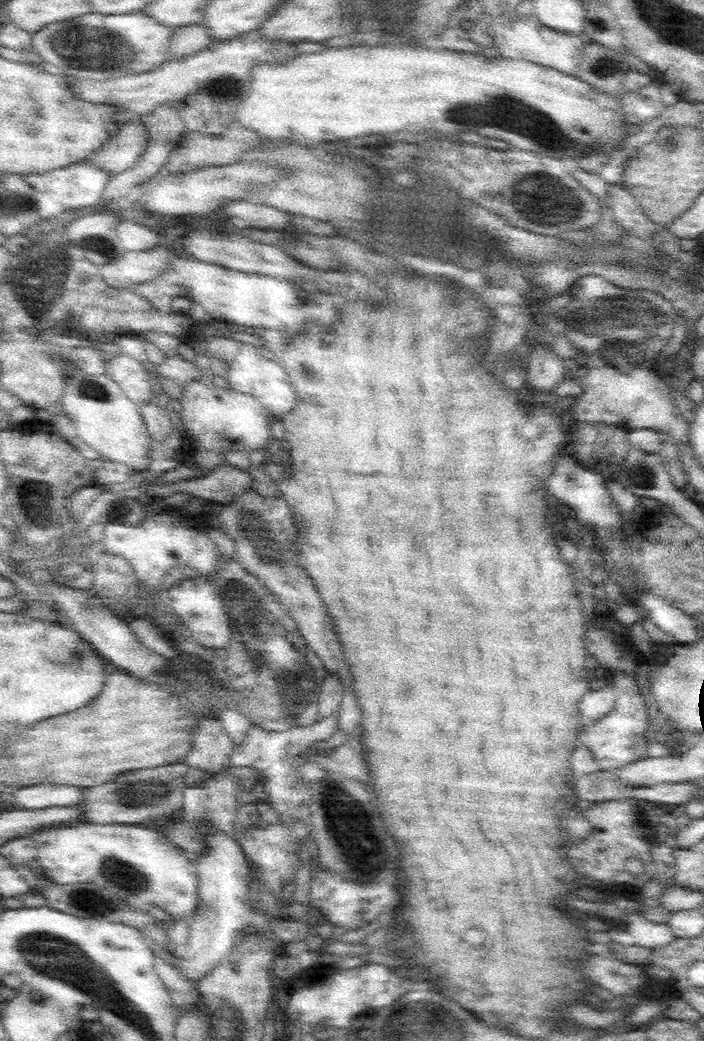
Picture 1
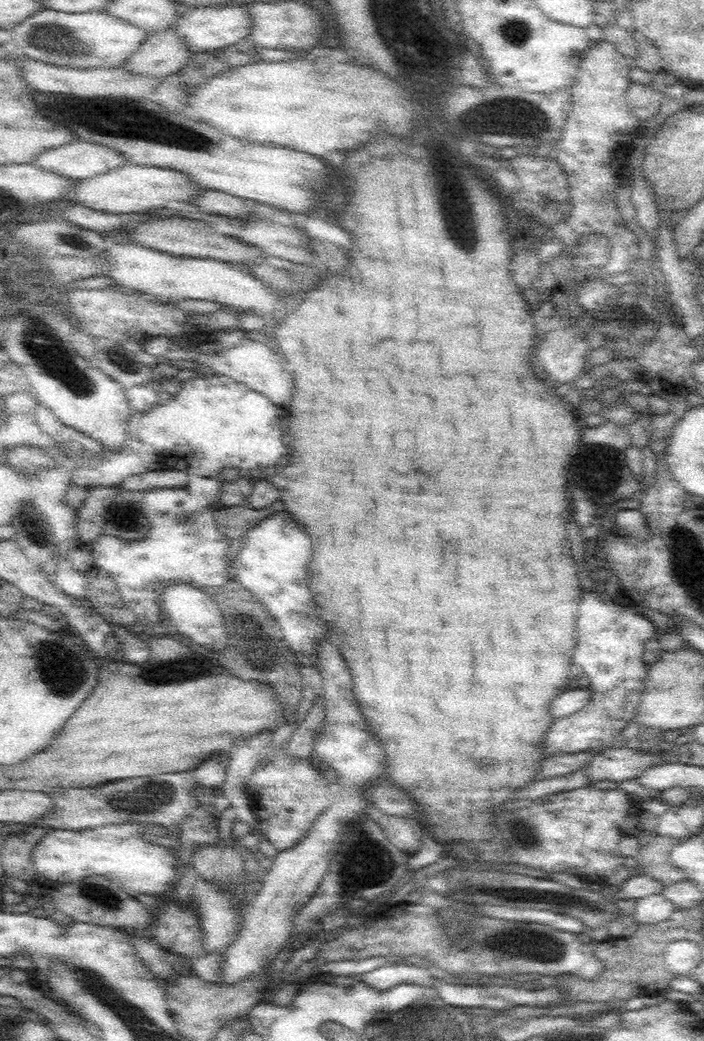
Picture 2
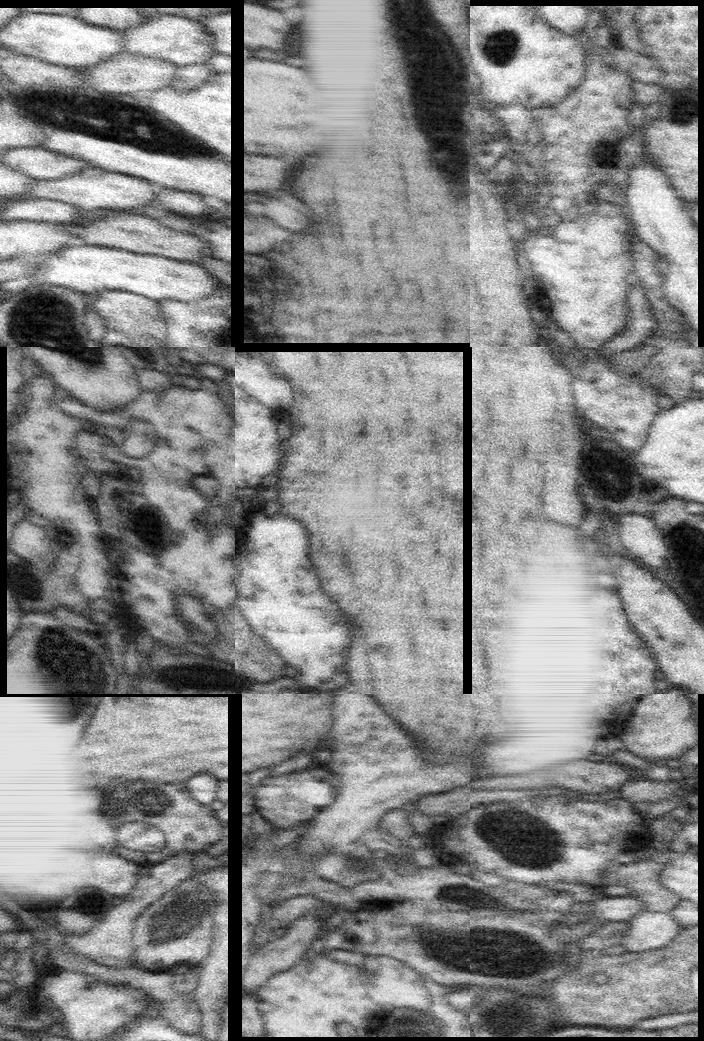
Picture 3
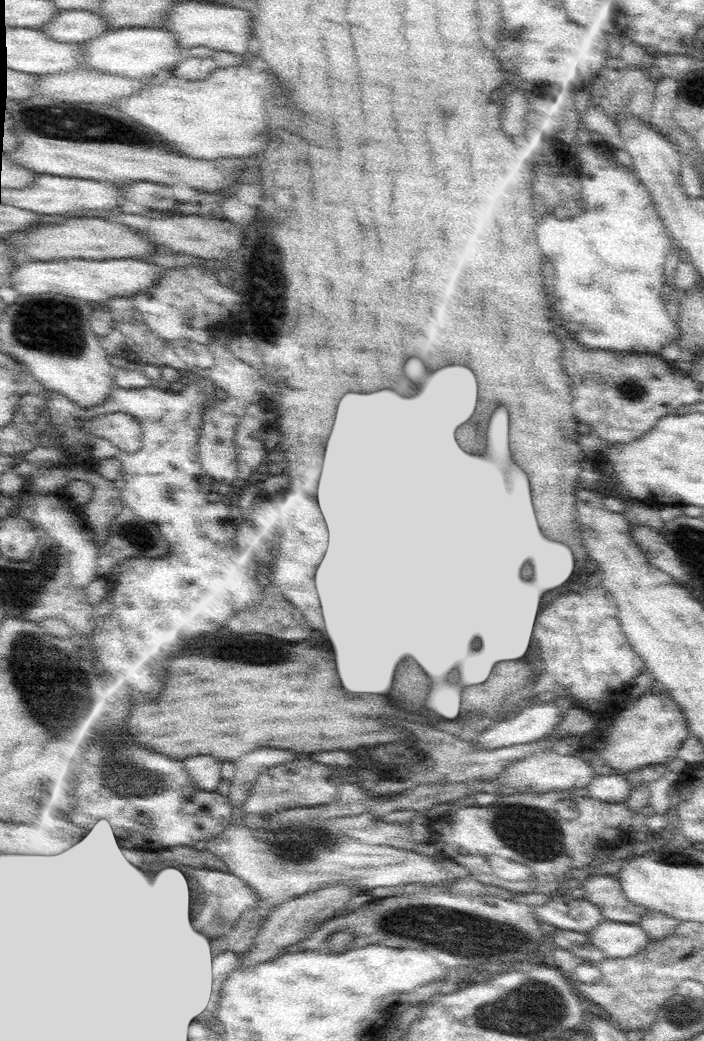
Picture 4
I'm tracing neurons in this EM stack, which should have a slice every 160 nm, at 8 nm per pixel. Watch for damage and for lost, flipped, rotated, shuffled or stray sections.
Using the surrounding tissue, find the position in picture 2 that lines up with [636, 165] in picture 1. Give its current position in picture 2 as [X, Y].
[636, 160]

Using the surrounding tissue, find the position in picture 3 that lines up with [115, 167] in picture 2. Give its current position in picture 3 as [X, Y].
[118, 171]

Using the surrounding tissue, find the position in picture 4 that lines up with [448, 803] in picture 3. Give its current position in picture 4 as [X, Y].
[454, 800]

